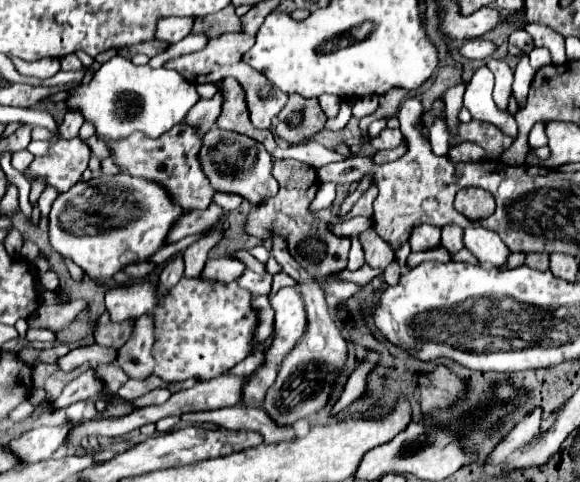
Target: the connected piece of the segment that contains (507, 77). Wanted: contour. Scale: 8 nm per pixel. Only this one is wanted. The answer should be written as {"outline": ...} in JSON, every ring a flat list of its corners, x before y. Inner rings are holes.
{"outline":[[489,59,487,67,495,75,495,91,493,99,499,107,507,107,509,95,511,95,511,82,514,80,512,68,504,60]]}

